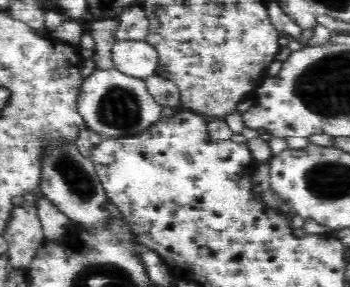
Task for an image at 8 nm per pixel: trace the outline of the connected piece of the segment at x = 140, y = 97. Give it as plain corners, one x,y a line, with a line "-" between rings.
97,69
82,80
77,108
88,127
103,135
132,135
154,123
161,106
154,100
143,78
128,76
119,69

